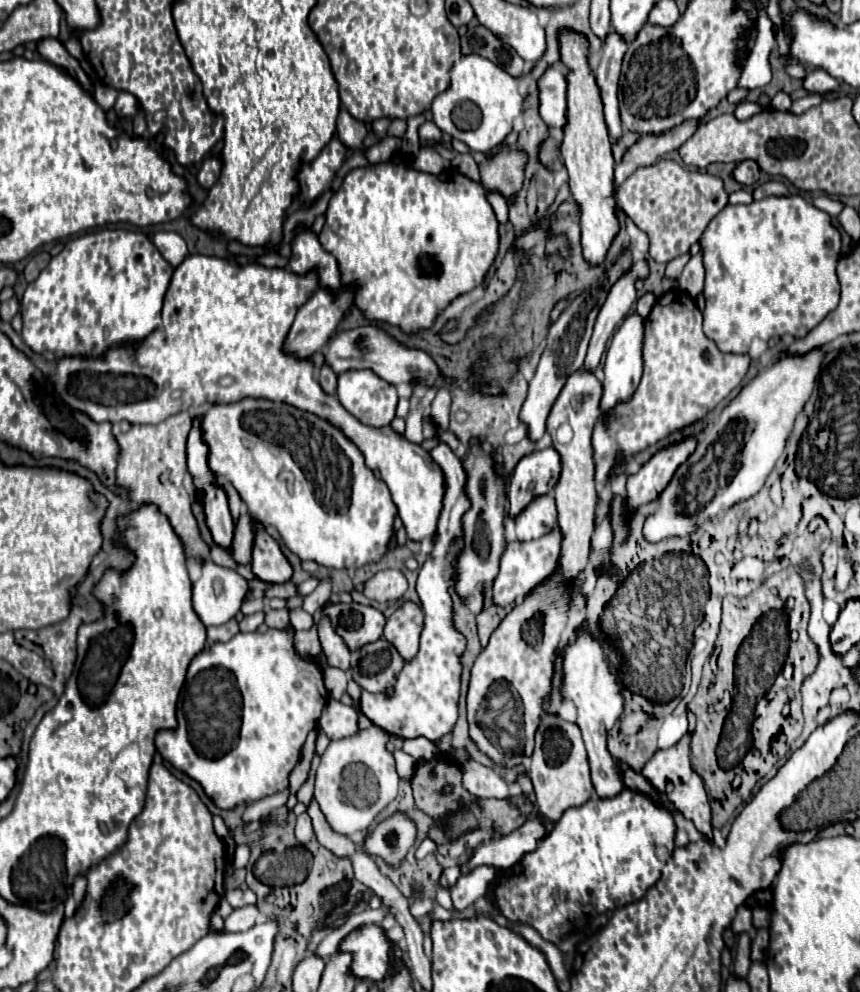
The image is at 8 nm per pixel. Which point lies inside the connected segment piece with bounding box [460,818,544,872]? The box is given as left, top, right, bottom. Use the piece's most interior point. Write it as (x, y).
(504, 851)

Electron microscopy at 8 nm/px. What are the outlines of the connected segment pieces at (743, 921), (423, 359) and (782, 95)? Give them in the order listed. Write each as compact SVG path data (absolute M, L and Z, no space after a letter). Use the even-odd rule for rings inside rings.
M740 906L740 910L736 912L736 916L732 920L732 932L742 934L742 932L748 932L750 928L752 928L752 914L746 906Z
M360 326L348 332L338 332L332 336L326 352L324 352L324 364L330 366L336 374L342 374L346 370L372 370L380 378L384 378L390 384L424 384L434 386L436 378L442 376L434 360L414 348L406 348L398 342L394 342L386 332L378 330L376 326Z
M778 92L771 100L771 108L788 111L791 108L792 100L788 94L785 92Z

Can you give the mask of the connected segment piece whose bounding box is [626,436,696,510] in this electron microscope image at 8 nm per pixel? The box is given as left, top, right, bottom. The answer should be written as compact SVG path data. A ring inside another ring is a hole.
M690 436L678 444L668 444L658 450L634 476L628 476L628 510L636 510L638 504L652 502L668 486L676 468L694 452L696 438Z

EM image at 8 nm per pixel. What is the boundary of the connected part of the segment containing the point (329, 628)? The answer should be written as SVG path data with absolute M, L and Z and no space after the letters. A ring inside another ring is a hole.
M328 616L320 618L318 636L320 636L320 642L322 642L322 654L326 656L326 662L334 668L348 670L350 668L350 650L346 648L344 640L336 634Z

